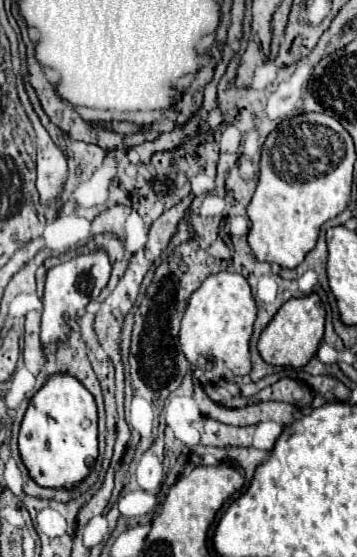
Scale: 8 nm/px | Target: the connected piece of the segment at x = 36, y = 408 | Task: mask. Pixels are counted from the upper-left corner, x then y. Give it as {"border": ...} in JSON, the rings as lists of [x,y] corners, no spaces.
{"border":[[[53,374],[31,398],[19,430],[19,452],[39,486],[73,488],[91,472],[97,458],[97,406],[75,376]]]}

